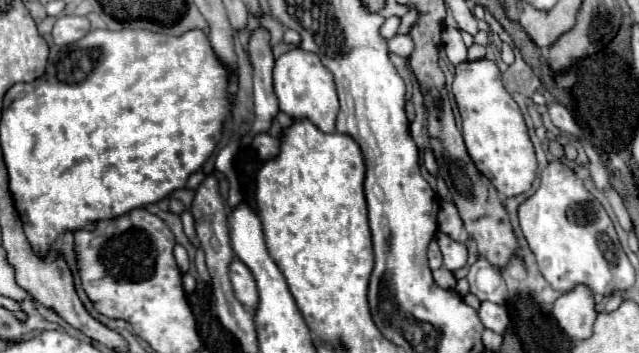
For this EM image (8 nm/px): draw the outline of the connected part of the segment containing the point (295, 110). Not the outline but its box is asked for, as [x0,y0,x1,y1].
[273,47,339,133]

